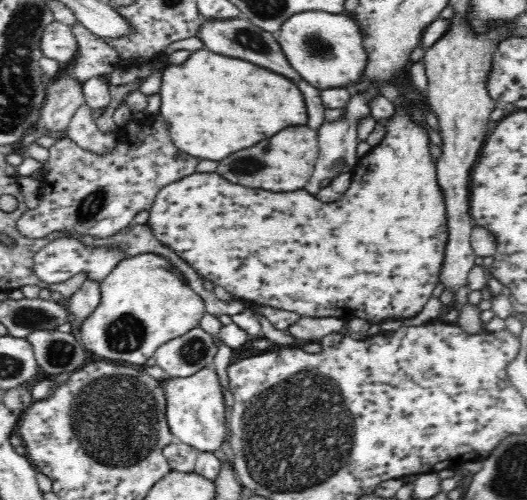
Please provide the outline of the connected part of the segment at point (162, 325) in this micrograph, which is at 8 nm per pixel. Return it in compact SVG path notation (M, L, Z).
M140 253L123 259L118 266L100 283L101 299L94 313L80 325L82 345L105 361L145 367L147 359L155 354L158 347L171 339L184 335L199 327L199 321L206 313L204 300L186 284L180 271L170 260L156 253Z

